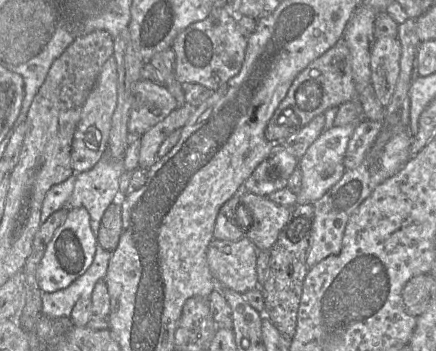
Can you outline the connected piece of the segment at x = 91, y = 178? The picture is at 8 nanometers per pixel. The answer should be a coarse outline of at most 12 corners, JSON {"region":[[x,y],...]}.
{"region":[[107,151],[76,173],[70,208],[85,208],[97,237],[102,217],[133,171]]}

